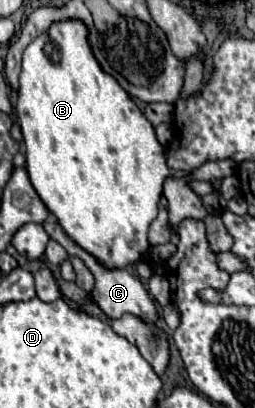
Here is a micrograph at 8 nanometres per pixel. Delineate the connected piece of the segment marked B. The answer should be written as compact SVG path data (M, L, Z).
M81 21L53 23L47 33L39 35L25 49L19 75L17 119L27 149L29 179L63 231L105 269L125 269L151 255L147 231L159 211L163 181L165 177L183 177L189 172L169 169L165 149L159 145L153 125L121 85L103 73L91 53L87 27Z

